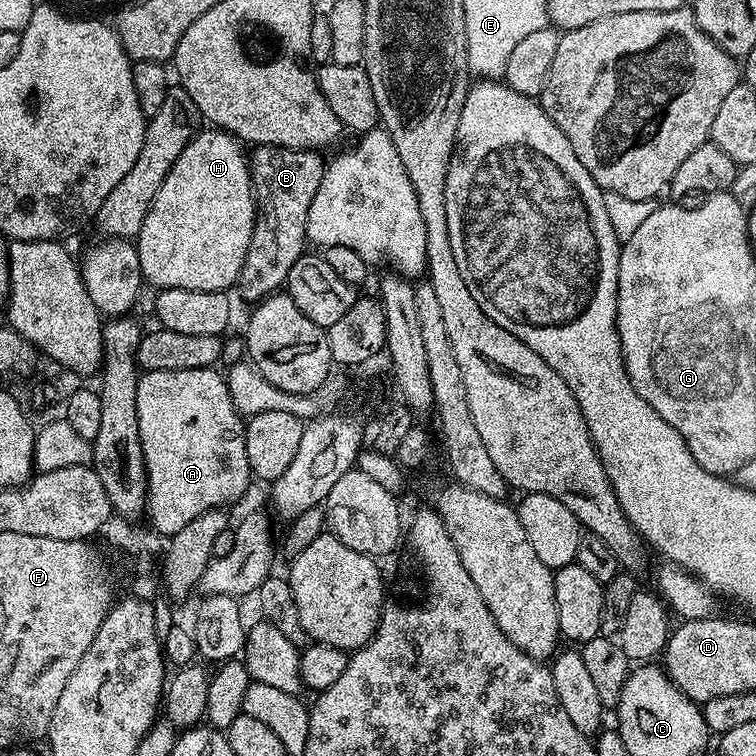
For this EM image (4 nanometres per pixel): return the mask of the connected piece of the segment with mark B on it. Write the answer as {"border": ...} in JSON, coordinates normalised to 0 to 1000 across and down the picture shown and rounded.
{"border":[[[356,190],[335,194],[331,201],[331,221],[333,225],[333,253],[339,255],[339,298],[336,310],[331,315],[328,335],[317,358],[315,382],[332,399],[343,399],[351,392],[369,388],[381,374],[381,364],[394,347],[394,341],[403,337],[402,323],[407,316],[407,284],[410,267],[415,267],[415,257],[421,257],[421,246],[426,246],[426,235],[431,221],[425,202],[418,198],[399,196],[369,196]]]}

